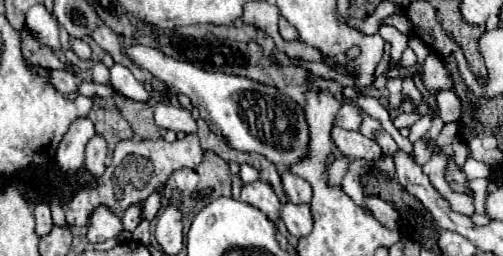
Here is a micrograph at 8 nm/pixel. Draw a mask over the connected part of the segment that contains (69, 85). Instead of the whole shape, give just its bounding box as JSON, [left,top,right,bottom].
[48,69,82,97]

